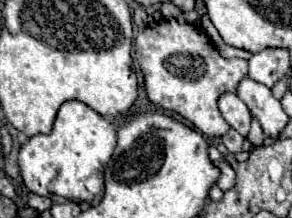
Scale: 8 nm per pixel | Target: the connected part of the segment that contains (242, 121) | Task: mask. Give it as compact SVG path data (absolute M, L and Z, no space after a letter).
M226 92L224 96L220 96L218 100L218 108L224 116L224 120L242 136L248 136L250 130L250 110L248 106L232 92Z

